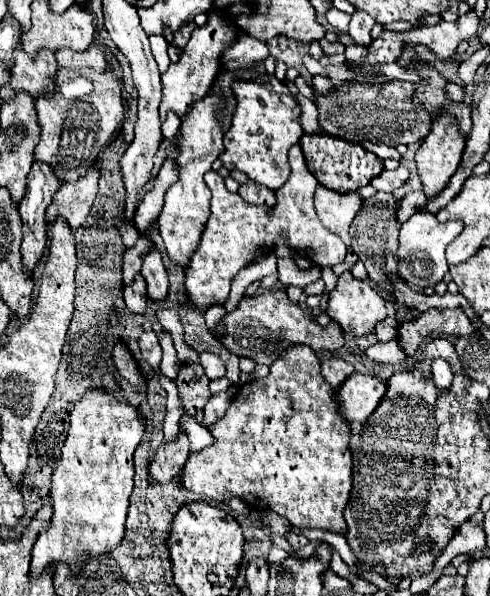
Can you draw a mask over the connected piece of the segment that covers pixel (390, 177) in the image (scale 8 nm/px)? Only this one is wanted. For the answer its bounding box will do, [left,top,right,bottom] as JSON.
[371,164,411,192]

